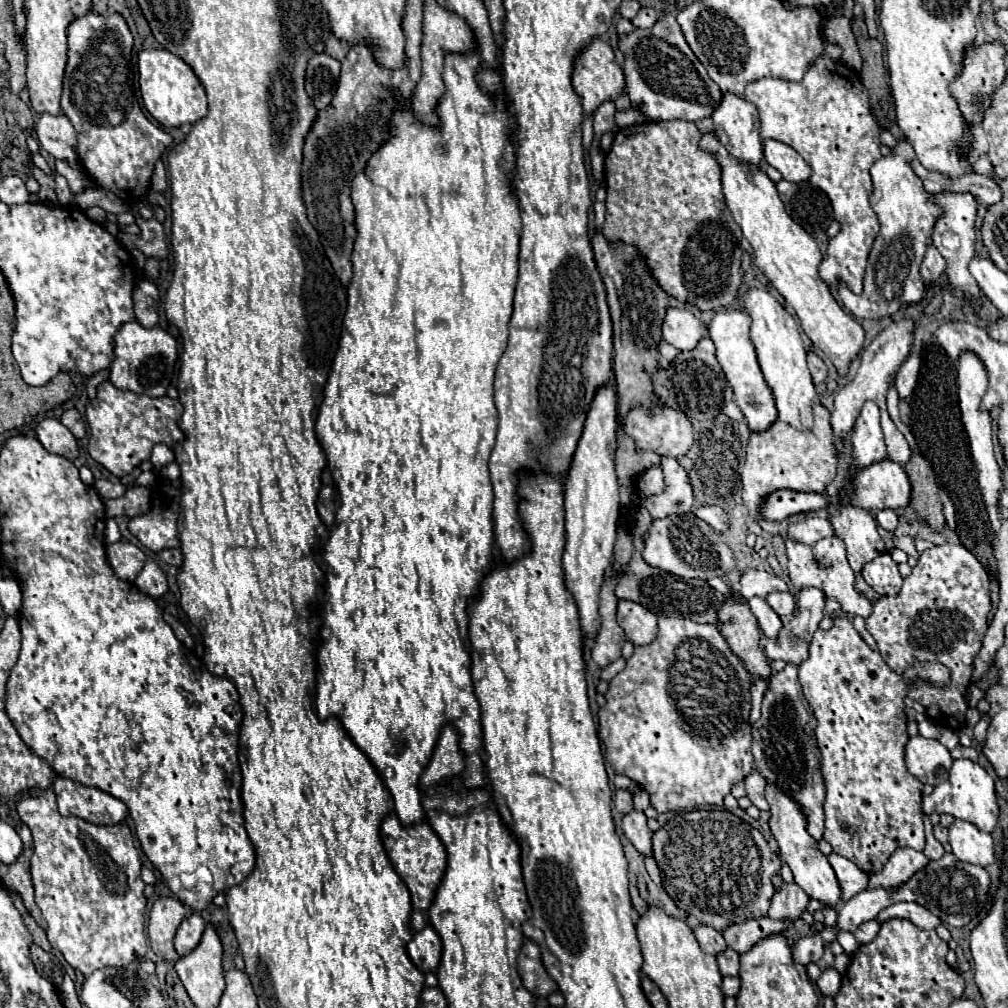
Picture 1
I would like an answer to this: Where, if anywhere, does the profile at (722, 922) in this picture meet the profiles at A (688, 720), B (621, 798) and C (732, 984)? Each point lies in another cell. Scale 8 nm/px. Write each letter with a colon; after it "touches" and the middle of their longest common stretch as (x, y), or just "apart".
A: touches (697, 809)
B: apart
C: apart

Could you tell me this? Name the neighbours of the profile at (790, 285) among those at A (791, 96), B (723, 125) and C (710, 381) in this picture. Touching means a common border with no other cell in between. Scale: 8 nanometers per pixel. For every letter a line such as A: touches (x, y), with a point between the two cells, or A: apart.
A: touches (820, 275)
B: touches (730, 153)
C: apart

